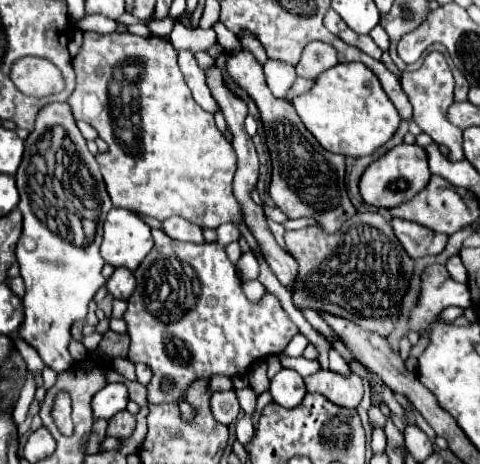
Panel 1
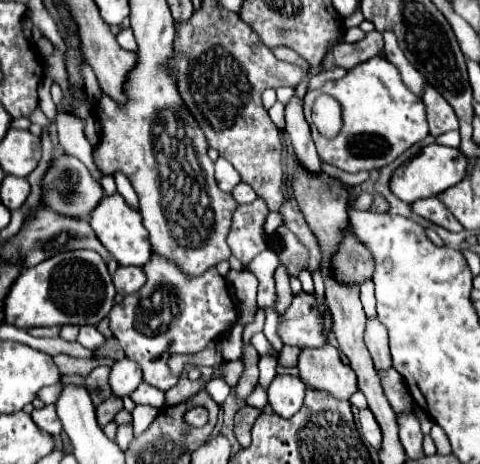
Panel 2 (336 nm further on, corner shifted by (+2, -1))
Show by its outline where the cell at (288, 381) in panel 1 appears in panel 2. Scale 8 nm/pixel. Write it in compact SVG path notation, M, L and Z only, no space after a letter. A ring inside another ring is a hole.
M277 375L269 385L267 393L269 393L269 405L273 407L273 411L281 417L291 417L303 405L305 385L301 383L299 377Z

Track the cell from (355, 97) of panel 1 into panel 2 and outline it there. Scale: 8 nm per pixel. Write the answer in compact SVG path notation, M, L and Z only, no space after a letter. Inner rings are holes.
M373 57L349 69L343 79L327 81L321 89L309 91L305 95L307 121L311 121L311 105L323 93L331 95L341 103L343 127L333 139L321 135L317 127L311 127L313 141L321 161L335 165L347 173L381 169L383 165L391 163L397 155L401 155L405 149L409 149L413 143L421 141L429 133L423 101L403 85L397 67L393 67L393 63L389 63L387 59Z

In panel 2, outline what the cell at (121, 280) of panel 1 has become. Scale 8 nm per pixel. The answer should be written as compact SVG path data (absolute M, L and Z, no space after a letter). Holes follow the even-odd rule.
M119 267L113 275L113 285L119 295L129 295L133 291L139 291L145 283L145 273L141 267Z

